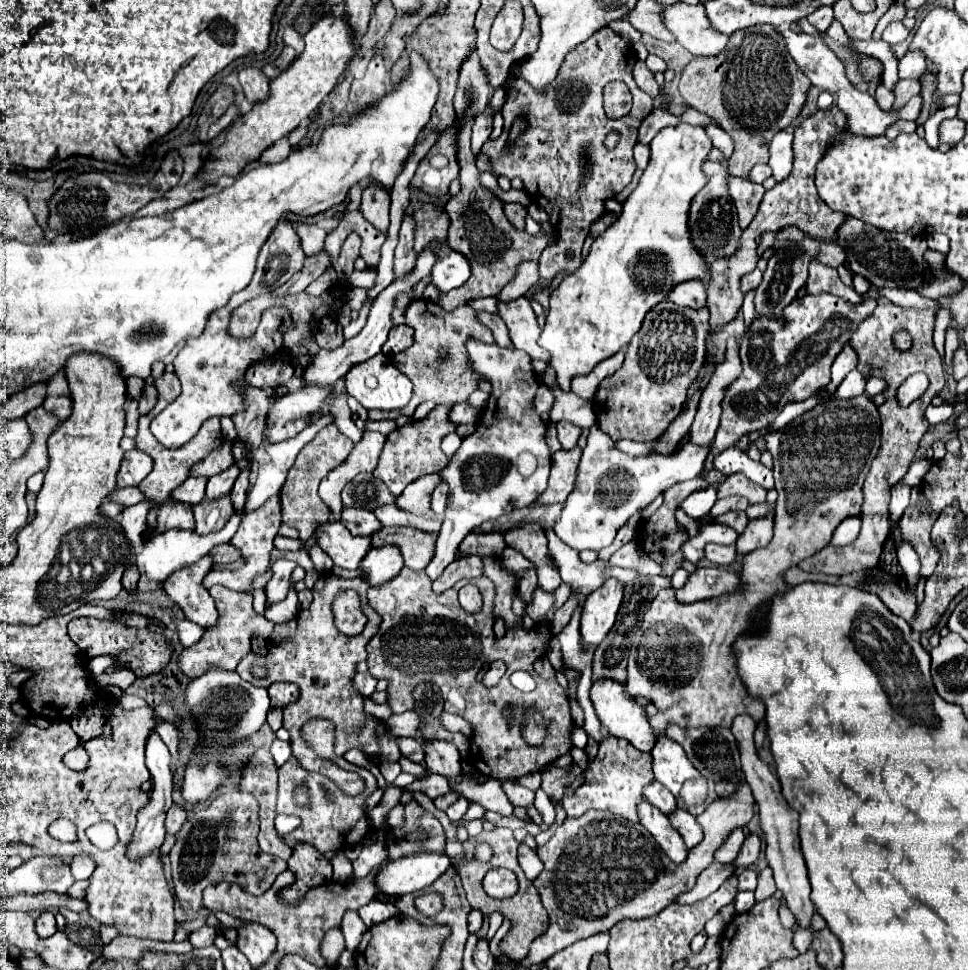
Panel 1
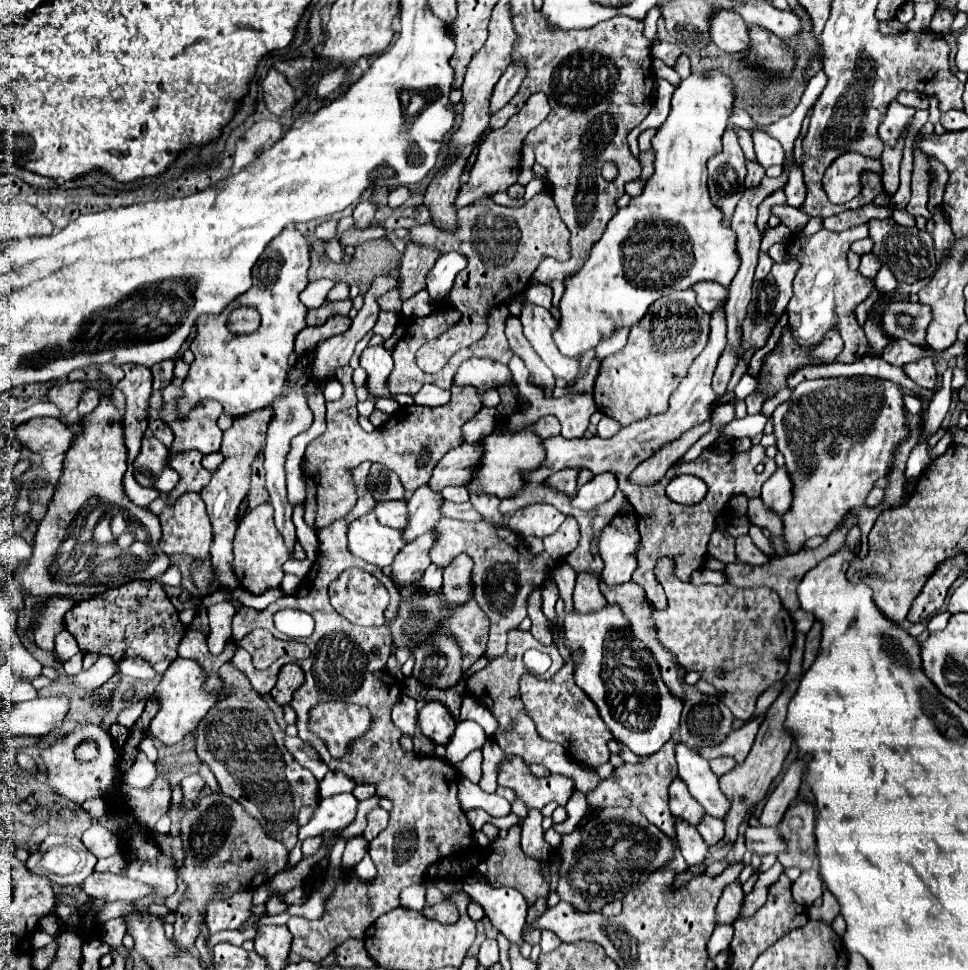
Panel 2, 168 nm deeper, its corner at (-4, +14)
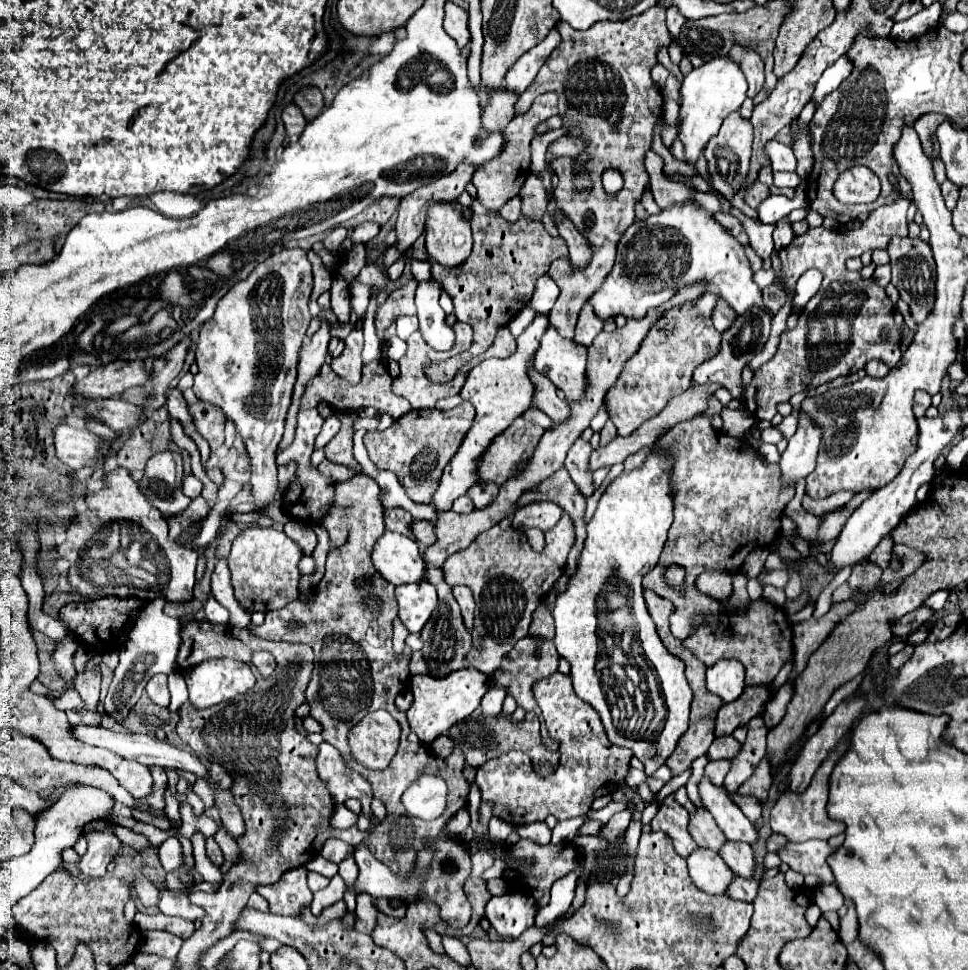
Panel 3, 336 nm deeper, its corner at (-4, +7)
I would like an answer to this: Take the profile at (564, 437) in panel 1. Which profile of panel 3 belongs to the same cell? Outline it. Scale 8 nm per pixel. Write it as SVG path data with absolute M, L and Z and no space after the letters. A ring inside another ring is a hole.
M577 439L573 443L573 447L569 449L567 453L567 459L565 459L565 467L573 479L573 483L579 487L579 491L585 495L585 497L591 497L593 491L595 491L595 485L593 485L593 477L589 473L589 457L591 457L591 445L583 439Z

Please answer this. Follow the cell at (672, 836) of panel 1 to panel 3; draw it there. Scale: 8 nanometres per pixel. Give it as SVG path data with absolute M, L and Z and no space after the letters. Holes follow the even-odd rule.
M697 849L689 855L687 865L693 883L709 895L723 895L733 881L733 871L715 851Z

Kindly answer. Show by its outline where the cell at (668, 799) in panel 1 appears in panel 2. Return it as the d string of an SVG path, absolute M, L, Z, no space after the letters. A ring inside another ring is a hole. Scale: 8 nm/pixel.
M675 778L673 784L669 784L669 810L673 816L683 818L689 824L697 824L705 814L701 804L689 794L687 786L679 778Z

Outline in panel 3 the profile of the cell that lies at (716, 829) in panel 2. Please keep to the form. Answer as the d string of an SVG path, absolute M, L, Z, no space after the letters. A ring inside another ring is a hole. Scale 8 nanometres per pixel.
M727 841L721 847L721 857L725 859L725 863L733 869L735 875L751 879L755 875L757 869L757 861L753 855L753 849L747 843L733 843Z

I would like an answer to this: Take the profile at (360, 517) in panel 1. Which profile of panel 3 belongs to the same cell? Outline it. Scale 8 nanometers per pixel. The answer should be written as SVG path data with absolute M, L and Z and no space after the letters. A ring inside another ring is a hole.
M417 521L417 523L413 523L413 533L415 533L415 537L417 537L425 547L431 547L431 545L437 541L435 525L433 525L431 521Z

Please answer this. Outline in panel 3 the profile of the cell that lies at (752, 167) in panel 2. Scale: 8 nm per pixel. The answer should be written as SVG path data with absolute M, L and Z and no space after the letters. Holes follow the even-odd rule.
M755 181L755 183L749 187L749 191L745 191L745 203L747 203L749 207L757 209L759 203L765 201L769 195L771 195L771 193L769 193L769 187L763 185L763 183L759 183L759 181Z

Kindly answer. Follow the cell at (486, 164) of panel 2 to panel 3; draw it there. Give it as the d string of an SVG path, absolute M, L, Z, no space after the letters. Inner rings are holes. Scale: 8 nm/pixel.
M549 91L549 93L539 95L527 113L515 115L515 119L507 125L505 151L497 159L489 161L489 165L485 165L485 171L479 171L473 175L473 185L477 187L477 201L485 209L501 209L511 197L515 197L519 193L521 185L525 183L525 179L529 175L529 143L535 137L537 125L541 121L547 121L551 115L557 115L557 93Z

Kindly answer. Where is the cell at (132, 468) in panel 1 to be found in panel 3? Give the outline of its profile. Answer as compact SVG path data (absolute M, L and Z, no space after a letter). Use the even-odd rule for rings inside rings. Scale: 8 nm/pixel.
M173 451L153 455L147 463L145 477L139 481L143 495L165 517L181 515L191 503L191 499L183 495L181 483L183 483L181 455Z

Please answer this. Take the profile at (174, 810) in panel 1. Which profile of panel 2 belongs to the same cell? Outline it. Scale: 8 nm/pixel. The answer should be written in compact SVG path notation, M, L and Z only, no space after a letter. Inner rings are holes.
M193 774L193 776L187 776L183 782L181 782L181 790L183 790L183 796L191 802L197 800L199 792L203 790L205 786L205 780L199 776L199 774Z

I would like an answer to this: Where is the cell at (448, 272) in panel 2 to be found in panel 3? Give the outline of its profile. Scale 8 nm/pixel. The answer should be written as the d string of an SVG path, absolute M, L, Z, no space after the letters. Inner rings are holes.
M423 281L417 287L415 293L415 305L417 305L417 319L419 319L419 331L429 343L429 347L437 351L449 351L455 345L455 333L453 327L447 325L447 315L439 305L441 295L441 283L439 281Z

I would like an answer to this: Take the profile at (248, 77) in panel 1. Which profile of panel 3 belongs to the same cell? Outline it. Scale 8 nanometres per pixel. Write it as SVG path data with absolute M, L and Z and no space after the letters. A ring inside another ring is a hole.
M289 105L289 107L283 109L283 123L285 123L287 135L291 139L297 139L297 137L301 137L301 131L305 129L307 119L303 117L303 113L297 105Z

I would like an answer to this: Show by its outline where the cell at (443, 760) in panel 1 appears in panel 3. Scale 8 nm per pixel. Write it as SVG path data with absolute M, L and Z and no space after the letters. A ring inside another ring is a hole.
M463 667L461 671L453 671L447 677L433 677L433 675L411 675L409 679L411 693L413 693L413 705L407 711L407 719L411 725L411 731L419 735L423 743L431 743L435 737L443 735L453 727L453 723L469 717L481 703L481 697L487 693L491 681L489 675L477 671L475 667Z

